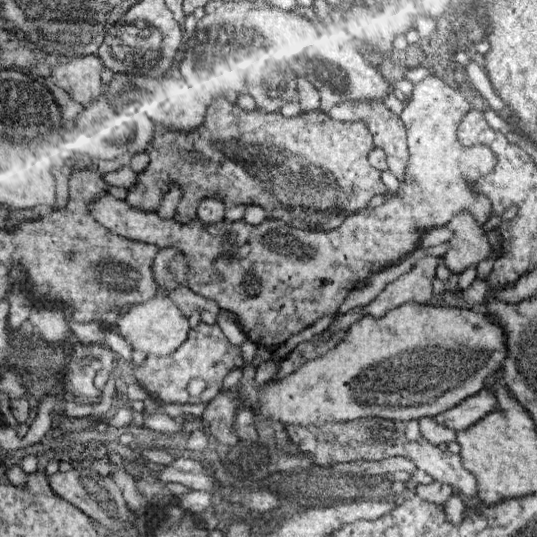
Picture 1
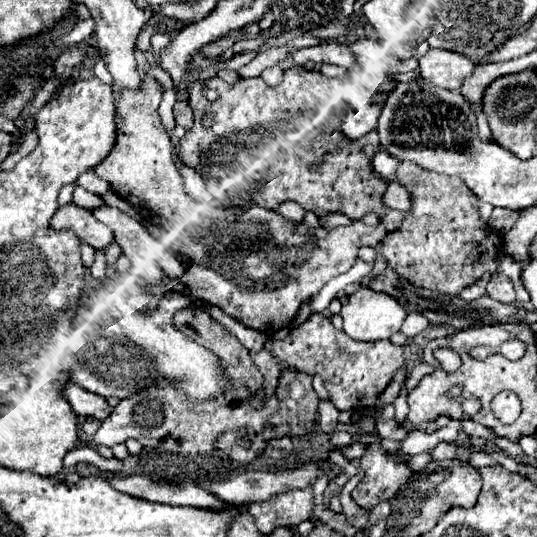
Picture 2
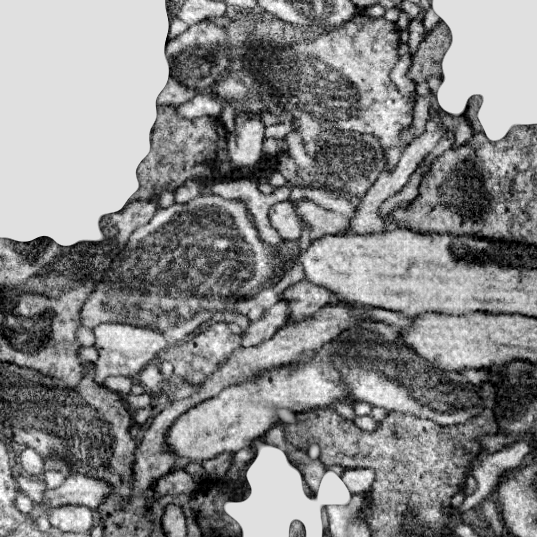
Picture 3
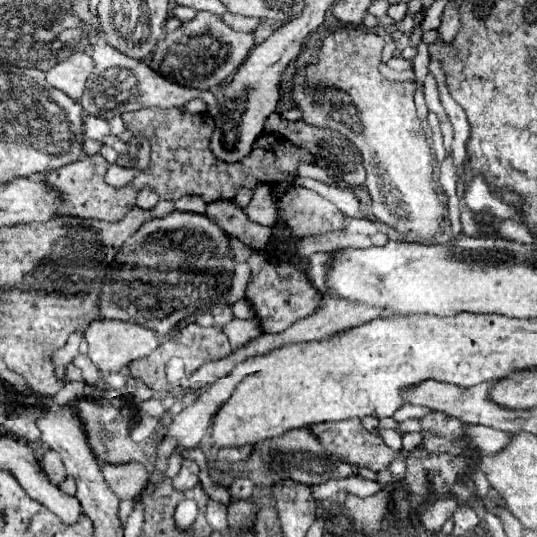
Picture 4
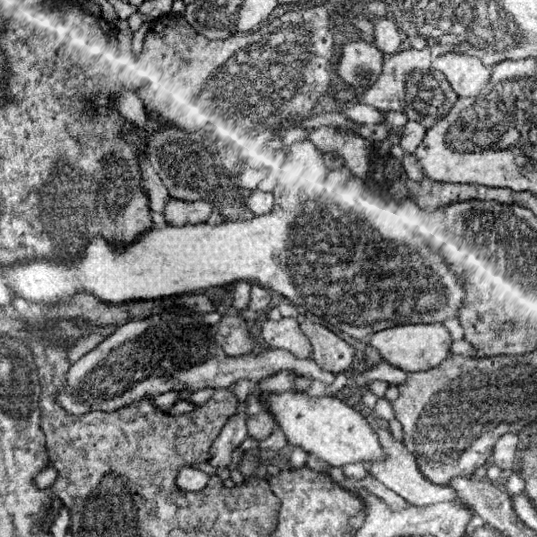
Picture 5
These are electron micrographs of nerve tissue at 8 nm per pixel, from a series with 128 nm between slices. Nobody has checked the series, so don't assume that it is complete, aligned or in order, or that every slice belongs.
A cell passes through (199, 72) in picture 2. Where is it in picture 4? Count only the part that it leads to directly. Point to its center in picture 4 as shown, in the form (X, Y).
(203, 53)

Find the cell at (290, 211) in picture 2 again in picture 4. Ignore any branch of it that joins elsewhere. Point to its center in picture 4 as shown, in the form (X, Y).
(262, 210)

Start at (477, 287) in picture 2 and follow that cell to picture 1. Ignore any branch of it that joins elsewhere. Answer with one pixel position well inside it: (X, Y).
(94, 332)

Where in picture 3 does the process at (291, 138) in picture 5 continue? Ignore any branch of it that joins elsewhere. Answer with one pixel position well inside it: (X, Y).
(282, 130)

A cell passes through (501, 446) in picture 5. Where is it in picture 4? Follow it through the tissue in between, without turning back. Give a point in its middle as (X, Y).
(53, 465)

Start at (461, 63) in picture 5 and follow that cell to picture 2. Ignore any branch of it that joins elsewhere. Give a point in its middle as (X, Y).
(442, 68)

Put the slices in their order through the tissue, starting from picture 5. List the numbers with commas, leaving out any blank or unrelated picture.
5, 3, 4, 1, 2

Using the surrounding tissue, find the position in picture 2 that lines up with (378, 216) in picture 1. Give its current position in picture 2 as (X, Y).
(183, 177)

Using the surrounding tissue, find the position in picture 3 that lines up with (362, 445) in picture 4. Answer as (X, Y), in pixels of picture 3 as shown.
(348, 447)

